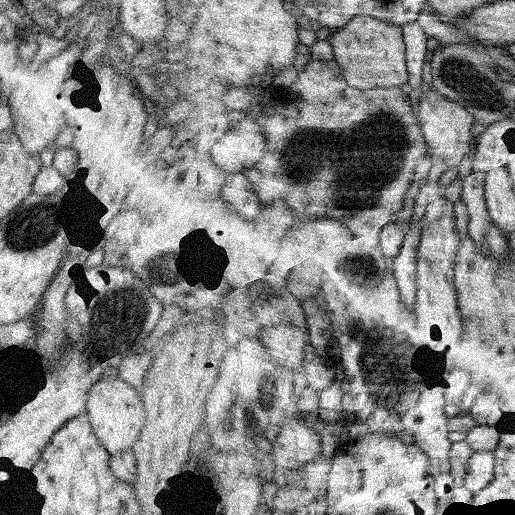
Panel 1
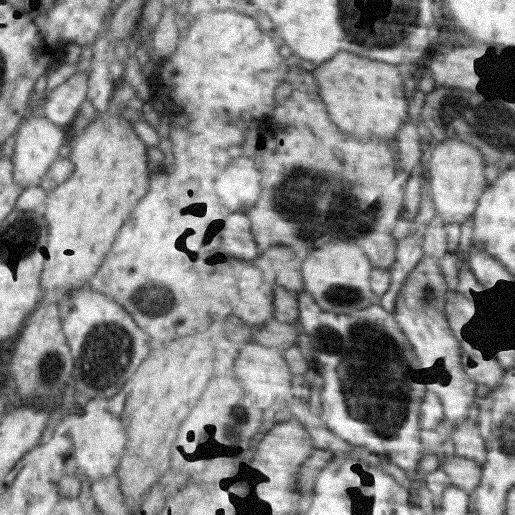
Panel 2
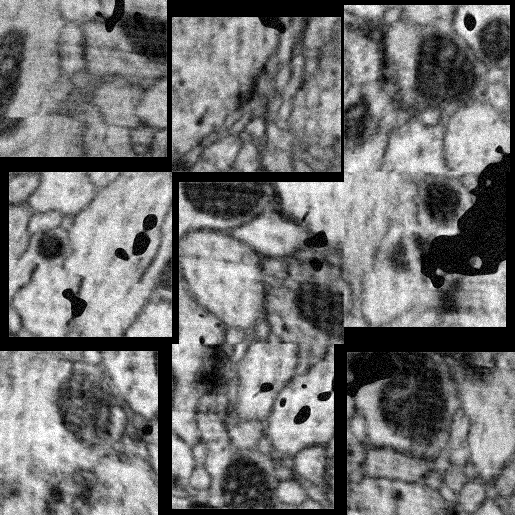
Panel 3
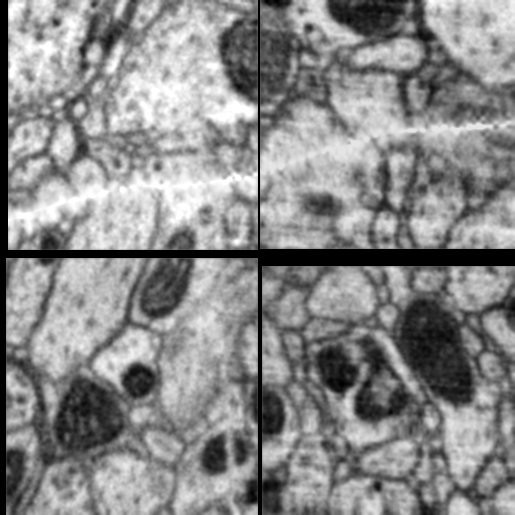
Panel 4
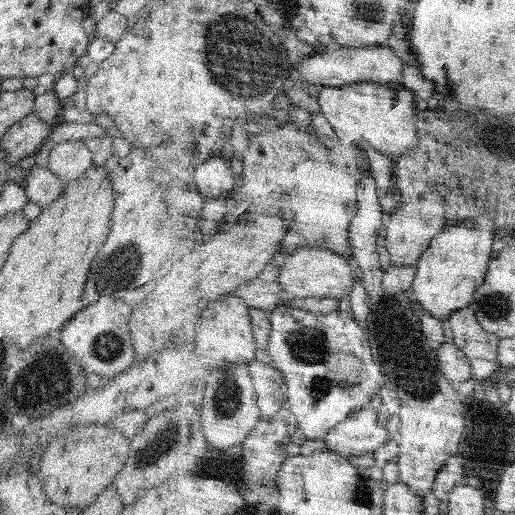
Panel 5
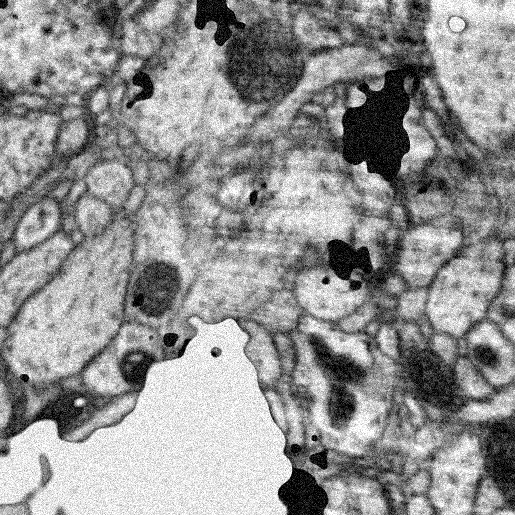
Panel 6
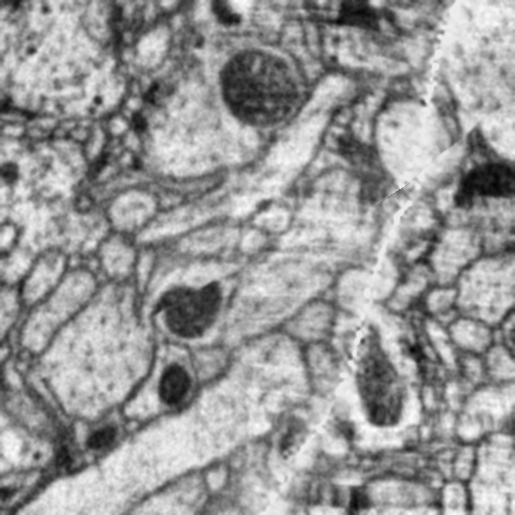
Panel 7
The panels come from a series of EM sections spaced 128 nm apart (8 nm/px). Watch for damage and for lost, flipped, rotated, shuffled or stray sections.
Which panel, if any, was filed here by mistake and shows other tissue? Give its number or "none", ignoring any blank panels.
none

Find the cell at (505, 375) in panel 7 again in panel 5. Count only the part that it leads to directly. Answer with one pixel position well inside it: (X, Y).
(457, 366)

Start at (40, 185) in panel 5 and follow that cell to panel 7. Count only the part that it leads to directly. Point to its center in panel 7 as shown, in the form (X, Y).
(119, 258)

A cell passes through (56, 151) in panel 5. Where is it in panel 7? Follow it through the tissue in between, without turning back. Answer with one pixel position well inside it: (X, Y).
(131, 209)

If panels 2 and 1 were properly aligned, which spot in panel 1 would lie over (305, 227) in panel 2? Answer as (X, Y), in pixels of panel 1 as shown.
(306, 192)

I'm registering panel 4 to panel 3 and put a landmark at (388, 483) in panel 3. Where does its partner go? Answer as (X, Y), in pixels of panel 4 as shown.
(365, 483)

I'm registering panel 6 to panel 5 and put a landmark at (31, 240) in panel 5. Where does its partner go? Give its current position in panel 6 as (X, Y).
(69, 256)

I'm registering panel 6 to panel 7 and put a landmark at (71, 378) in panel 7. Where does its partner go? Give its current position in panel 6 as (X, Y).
(25, 357)

